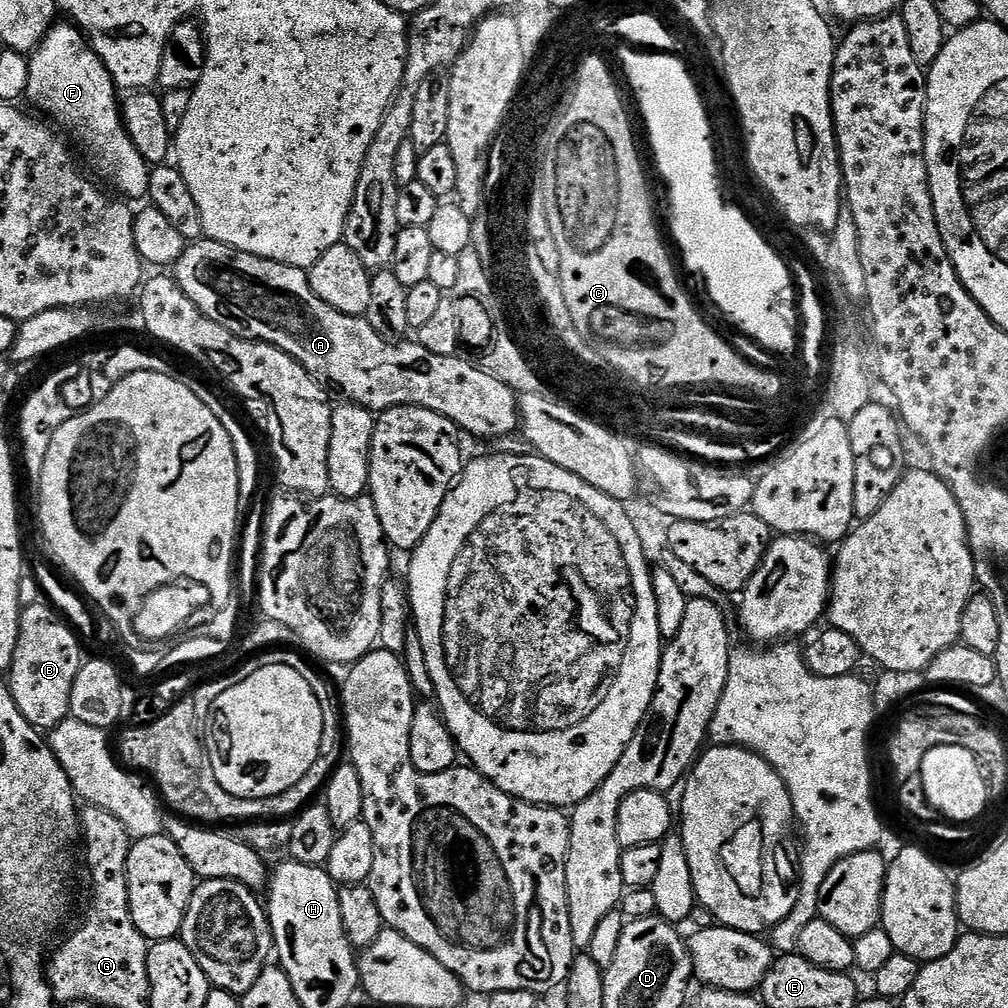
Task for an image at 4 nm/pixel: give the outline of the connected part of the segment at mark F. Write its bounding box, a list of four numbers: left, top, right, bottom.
[27,23,150,197]

